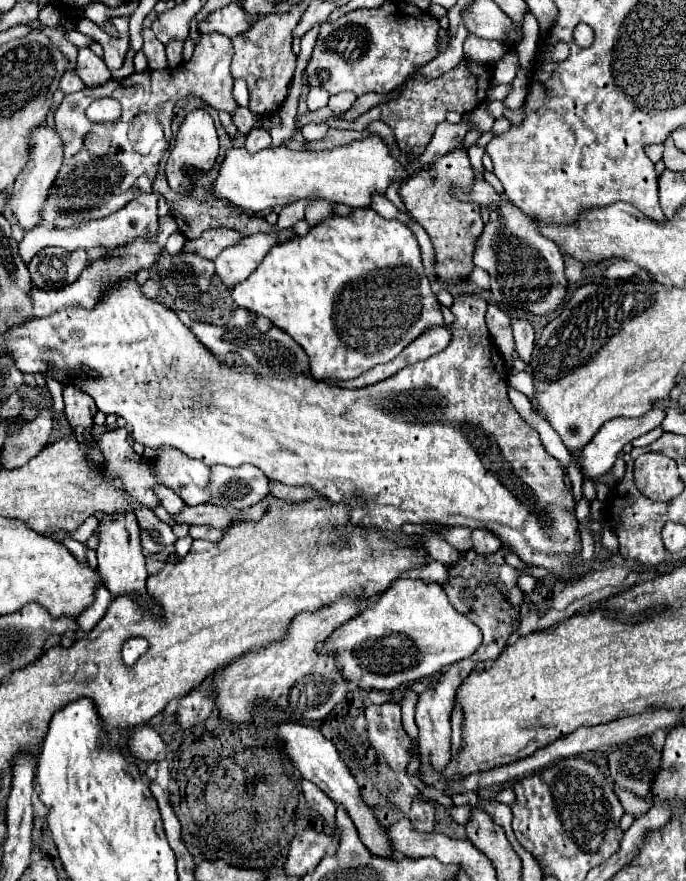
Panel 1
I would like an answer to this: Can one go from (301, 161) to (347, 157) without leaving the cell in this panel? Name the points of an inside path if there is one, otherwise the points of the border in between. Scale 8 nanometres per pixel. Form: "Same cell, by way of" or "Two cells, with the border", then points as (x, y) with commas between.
Same cell, by way of (324, 166)

